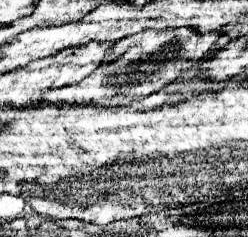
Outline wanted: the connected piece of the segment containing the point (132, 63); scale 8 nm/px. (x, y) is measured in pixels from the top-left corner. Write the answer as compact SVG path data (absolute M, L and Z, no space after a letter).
M162 30L160 34L138 34L132 38L119 40L106 54L103 64L98 70L94 70L90 76L86 76L80 84L64 86L60 90L46 92L48 104L68 104L68 106L80 106L80 104L94 104L94 106L128 106L134 100L142 100L162 89L167 83L174 82L179 74L197 64L206 54L210 54L212 46L220 34L206 34L196 36L194 30Z

